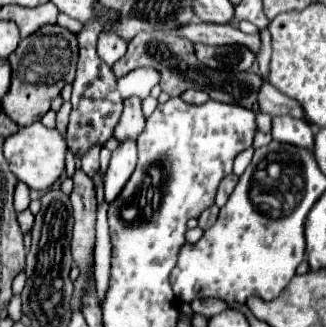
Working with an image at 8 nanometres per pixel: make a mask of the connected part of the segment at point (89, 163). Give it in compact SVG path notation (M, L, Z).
M92 145L92 147L84 153L84 157L82 157L80 167L84 167L84 171L88 171L90 177L94 177L96 169L100 167L100 165L98 165L98 153L100 153L100 145Z

